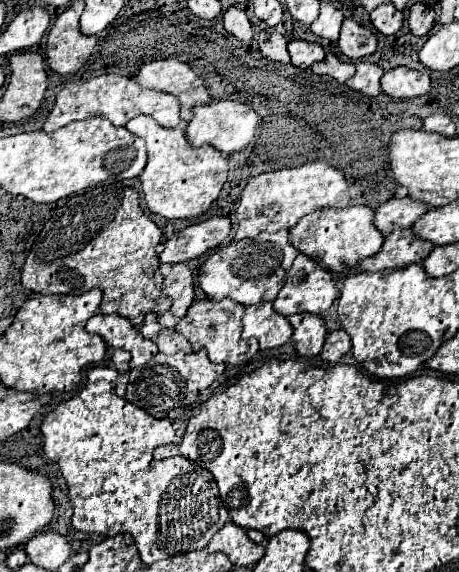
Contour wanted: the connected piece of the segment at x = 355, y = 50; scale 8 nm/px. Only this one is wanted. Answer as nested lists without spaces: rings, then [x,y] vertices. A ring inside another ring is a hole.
[[[345,19],[337,45],[339,45],[339,51],[349,59],[361,59],[375,53],[377,37],[369,29],[357,25],[355,21]]]

